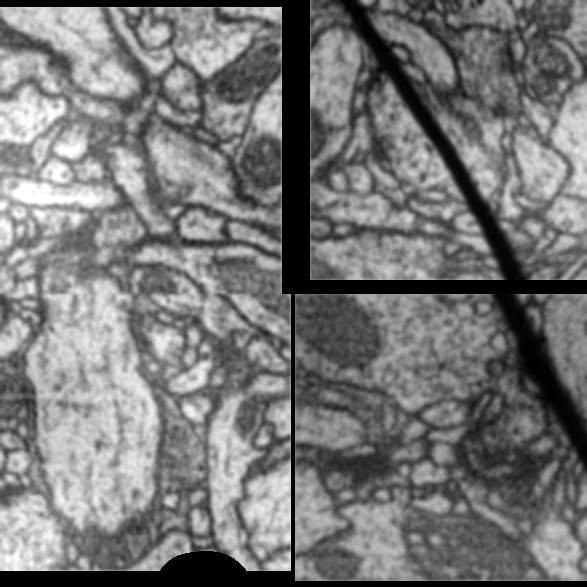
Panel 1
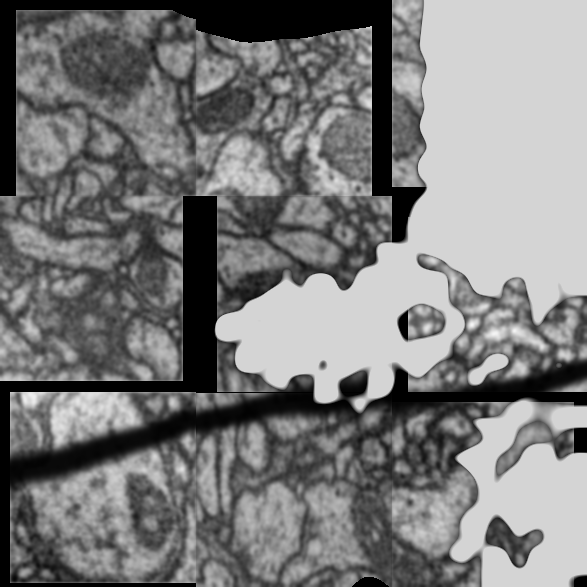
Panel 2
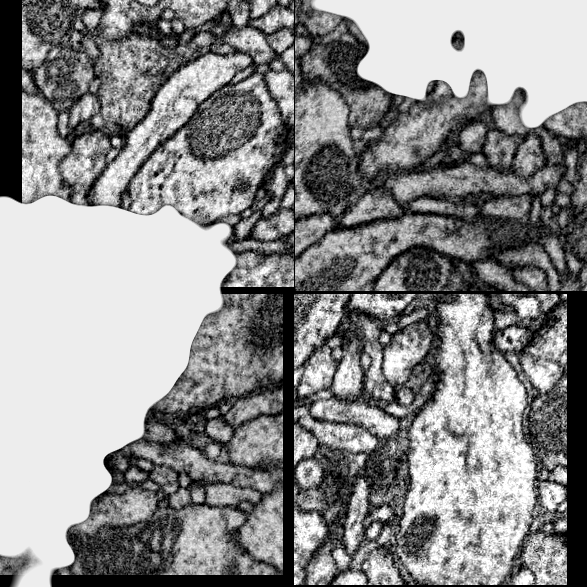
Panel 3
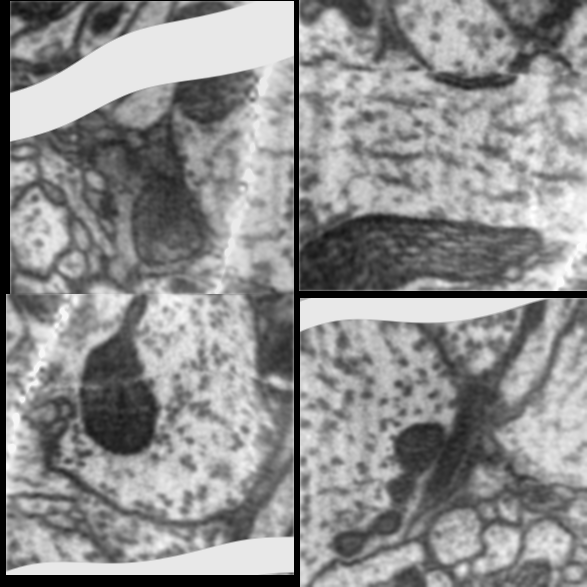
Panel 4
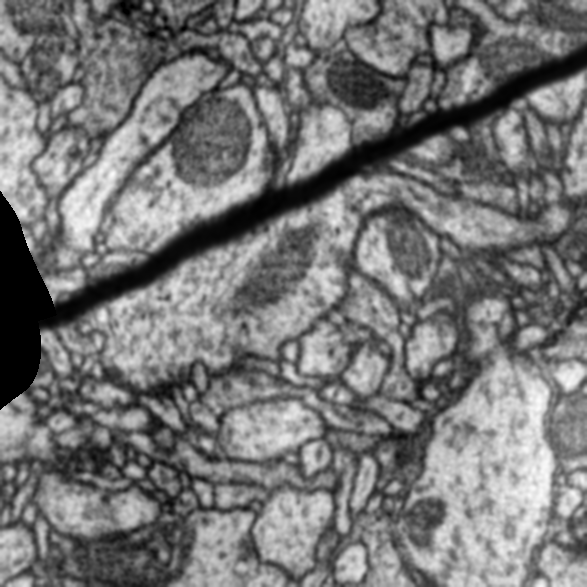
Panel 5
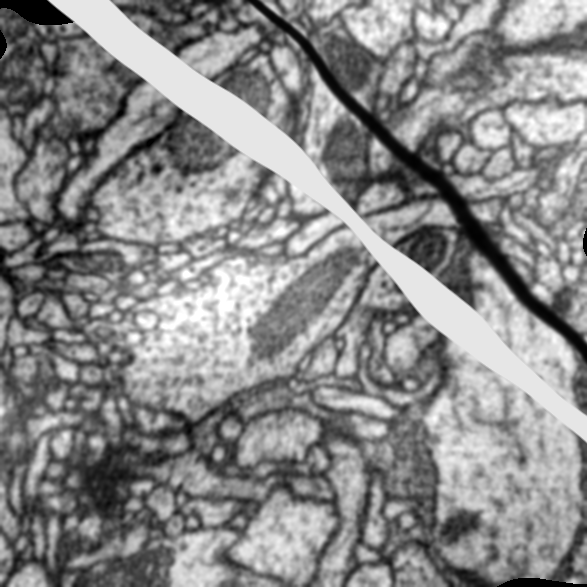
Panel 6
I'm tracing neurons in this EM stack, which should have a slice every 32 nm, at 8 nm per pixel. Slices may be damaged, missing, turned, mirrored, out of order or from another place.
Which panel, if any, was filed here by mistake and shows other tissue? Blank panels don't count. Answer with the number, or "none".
4

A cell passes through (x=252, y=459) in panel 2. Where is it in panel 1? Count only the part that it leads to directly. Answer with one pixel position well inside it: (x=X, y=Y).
(x=262, y=439)

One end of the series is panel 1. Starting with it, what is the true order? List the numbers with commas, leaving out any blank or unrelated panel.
1, 6, 3, 5, 2

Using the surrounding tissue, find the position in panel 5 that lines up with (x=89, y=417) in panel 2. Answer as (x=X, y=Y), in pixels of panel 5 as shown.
(x=510, y=399)

